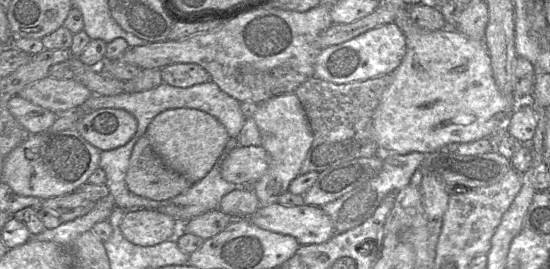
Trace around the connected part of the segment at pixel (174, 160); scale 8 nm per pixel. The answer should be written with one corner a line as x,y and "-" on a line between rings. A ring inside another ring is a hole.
175,108
156,115
146,131
153,151
173,171
198,182
213,168
230,138
226,128
217,118
198,109

